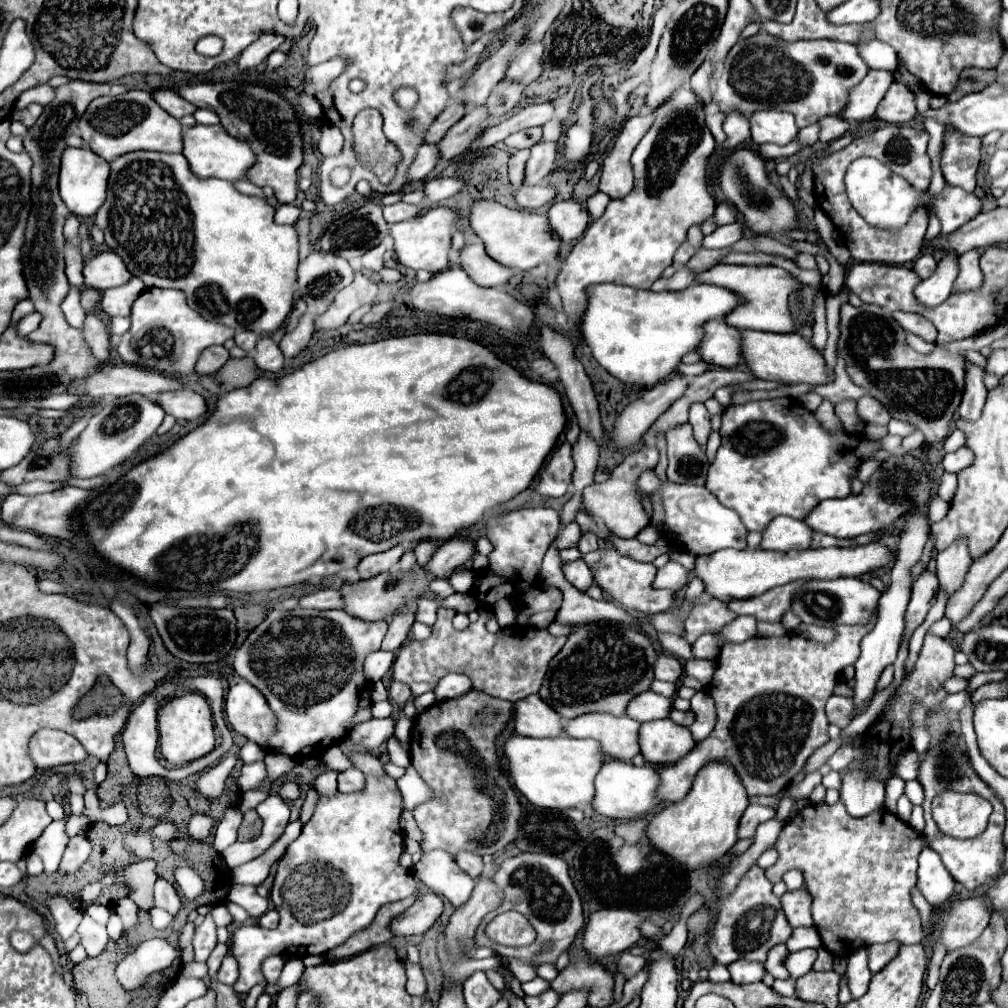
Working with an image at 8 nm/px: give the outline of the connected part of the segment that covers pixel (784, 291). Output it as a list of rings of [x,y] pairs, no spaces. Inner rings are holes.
[[[716,264],[710,270],[696,274],[698,284],[716,284],[724,286],[730,292],[736,292],[744,300],[740,308],[734,308],[724,322],[740,330],[762,330],[762,332],[796,332],[798,322],[790,318],[788,294],[800,288],[800,282],[792,278],[786,270],[776,266],[736,266],[736,264]]]

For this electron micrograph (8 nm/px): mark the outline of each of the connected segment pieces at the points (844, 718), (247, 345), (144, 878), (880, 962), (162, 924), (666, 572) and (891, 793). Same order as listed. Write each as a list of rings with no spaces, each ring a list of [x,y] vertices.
[[[832,696],[826,704],[826,716],[830,724],[836,724],[840,730],[844,730],[850,722],[852,722],[852,712],[854,712],[854,704],[852,698],[844,698],[844,696]]]
[[[240,332],[240,334],[234,336],[234,342],[236,342],[236,346],[240,346],[246,352],[254,352],[256,342],[258,342],[258,334],[254,334],[254,332]]]
[[[140,860],[140,862],[134,862],[134,864],[120,868],[120,870],[108,870],[108,872],[104,872],[102,880],[90,886],[86,885],[82,889],[80,899],[92,903],[97,899],[104,886],[118,882],[118,884],[124,884],[130,888],[128,896],[138,904],[138,908],[150,910],[152,908],[152,888],[158,878],[154,868],[156,868],[154,860]]]
[[[886,942],[886,944],[878,944],[878,946],[870,946],[868,948],[870,972],[872,974],[880,972],[880,968],[884,968],[896,954],[898,954],[898,942]]]
[[[152,908],[150,910],[150,916],[152,916],[152,926],[154,928],[168,928],[172,924],[172,916],[166,912],[166,910],[160,910],[160,908]]]
[[[668,562],[664,568],[658,570],[656,574],[656,580],[654,580],[654,588],[682,588],[686,582],[690,580],[690,572],[680,566],[678,562]]]
[[[894,776],[892,780],[888,780],[886,784],[886,802],[884,808],[888,812],[896,812],[896,800],[904,794],[904,780],[900,776]]]

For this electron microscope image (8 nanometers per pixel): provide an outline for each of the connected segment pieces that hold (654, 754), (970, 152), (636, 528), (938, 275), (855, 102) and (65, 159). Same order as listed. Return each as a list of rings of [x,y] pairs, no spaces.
[[[670,718],[664,720],[652,720],[652,722],[644,722],[640,726],[640,752],[644,756],[646,762],[650,764],[672,764],[676,762],[680,756],[688,754],[694,748],[694,740],[690,736],[690,730],[684,726],[674,724]]]
[[[958,130],[944,134],[944,152],[940,166],[948,186],[960,186],[966,192],[974,192],[980,148],[982,138],[962,136]]]
[[[642,446],[636,452],[630,452],[622,464],[618,464],[612,470],[612,478],[602,482],[602,484],[592,484],[588,488],[584,488],[582,494],[582,508],[596,520],[600,520],[608,532],[612,532],[618,538],[634,538],[646,524],[648,524],[648,516],[644,514],[642,502],[640,502],[640,490],[636,488],[636,478],[640,476],[640,472],[644,472],[646,468],[654,468],[658,462],[658,448],[656,446]]]
[[[948,252],[944,254],[936,272],[914,288],[916,300],[924,304],[924,308],[934,308],[942,304],[950,296],[956,274],[958,274],[958,256],[954,256],[954,252]]]
[[[870,70],[864,80],[850,90],[850,102],[840,114],[848,122],[866,120],[876,112],[876,106],[894,82],[894,74],[888,70]]]
[[[86,146],[66,148],[62,152],[62,160],[60,160],[58,186],[60,186],[60,198],[64,200],[68,210],[76,216],[94,216],[96,210],[106,200],[108,174],[110,174],[110,164],[104,162],[100,156],[96,156],[90,148],[86,148]]]

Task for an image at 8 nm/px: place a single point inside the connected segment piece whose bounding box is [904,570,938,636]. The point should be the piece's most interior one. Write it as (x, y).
(925, 587)

